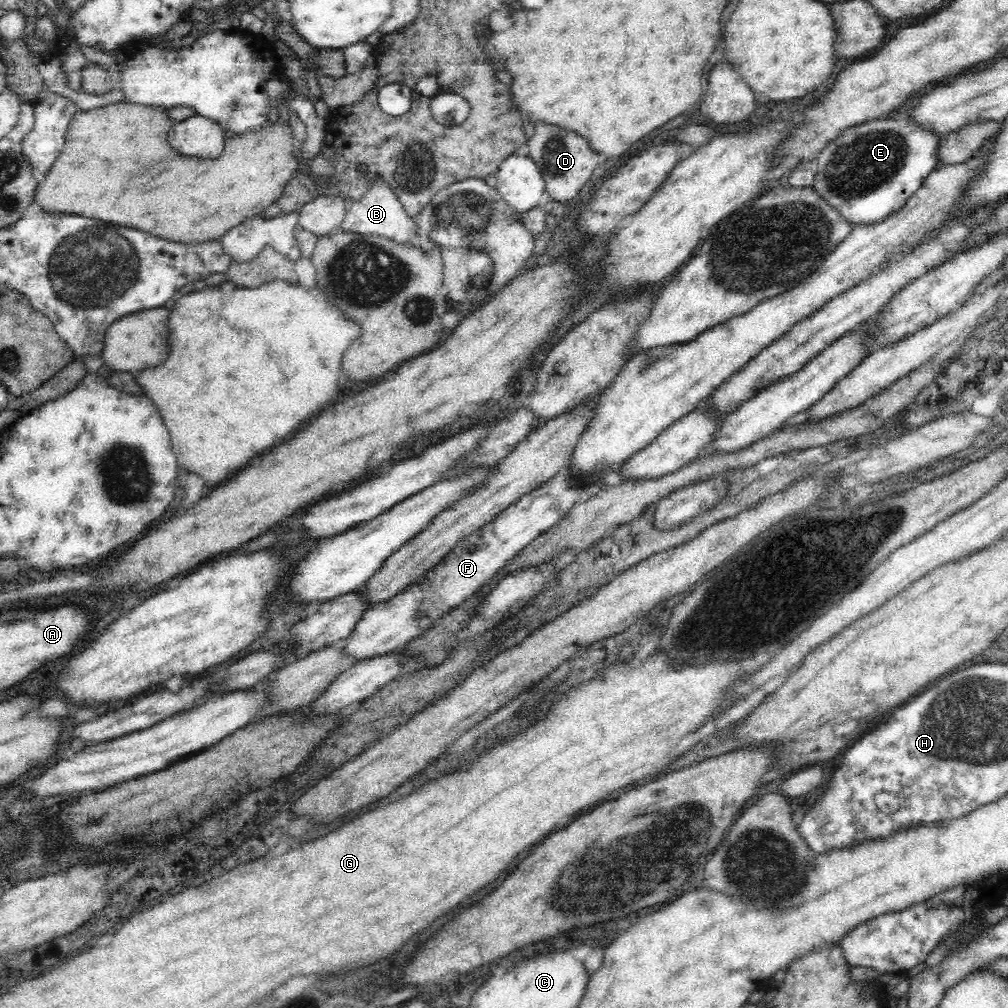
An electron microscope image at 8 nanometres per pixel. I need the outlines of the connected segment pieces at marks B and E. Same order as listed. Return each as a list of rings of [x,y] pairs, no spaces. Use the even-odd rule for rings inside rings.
[[[381,178],[371,180],[371,184],[368,185],[362,198],[347,207],[344,220],[340,222],[338,229],[361,235],[383,236],[403,245],[410,243],[410,239],[417,234],[414,219],[406,214],[405,208],[402,207],[396,193]]]
[[[903,112],[895,118],[880,118],[848,128],[819,152],[817,173],[812,187],[848,223],[854,226],[876,224],[898,212],[921,187],[922,180],[939,166],[937,146],[940,138]]]

